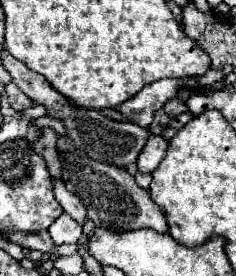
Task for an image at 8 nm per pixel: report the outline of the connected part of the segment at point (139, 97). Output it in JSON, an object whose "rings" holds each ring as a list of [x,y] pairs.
{"rings":[[[196,78],[188,80],[158,80],[144,86],[134,98],[126,100],[118,110],[124,114],[128,122],[138,126],[148,126],[154,118],[154,112],[162,108],[168,100],[176,98],[180,88],[194,88],[198,86]]]}

